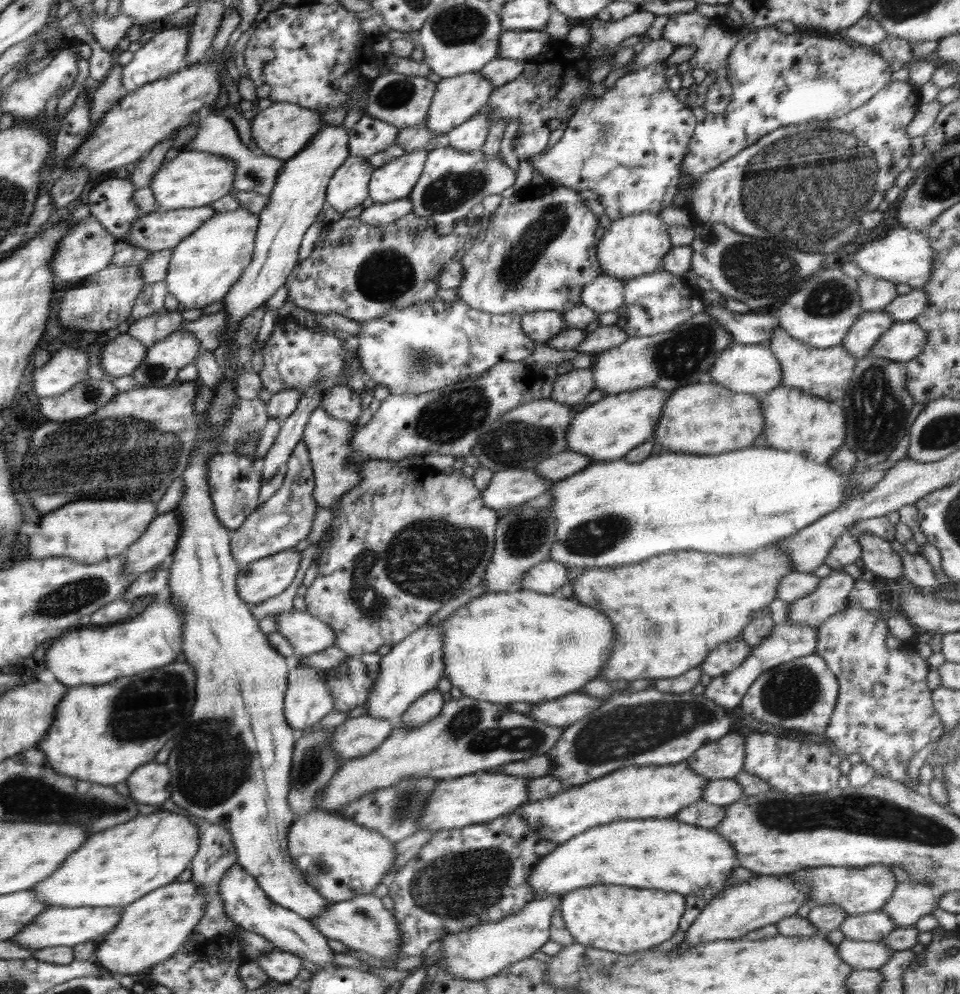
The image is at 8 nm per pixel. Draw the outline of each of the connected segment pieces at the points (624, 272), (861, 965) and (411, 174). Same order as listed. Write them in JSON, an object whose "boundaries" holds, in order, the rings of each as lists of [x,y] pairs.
{"boundaries":[[[[644,211],[620,217],[611,221],[608,228],[601,229],[596,258],[600,263],[601,274],[626,280],[660,270],[662,258],[672,247],[668,225],[660,219],[659,213]]],[[[844,940],[837,947],[838,957],[854,970],[878,969],[895,954],[880,941]]],[[[430,150],[407,151],[404,156],[374,169],[369,182],[369,196],[374,203],[407,198],[422,174]]]]}

